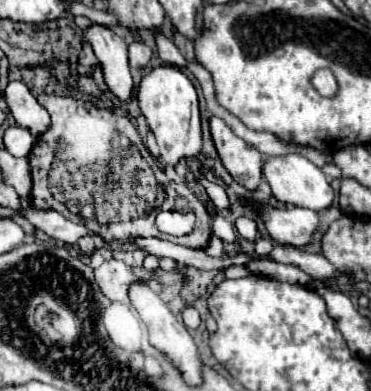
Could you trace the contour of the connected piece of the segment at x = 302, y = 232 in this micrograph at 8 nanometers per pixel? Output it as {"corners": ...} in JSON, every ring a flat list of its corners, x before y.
{"corners":[[262,205,258,213,264,217,270,237,280,245,310,245,320,227,320,213,312,209,272,209]]}

